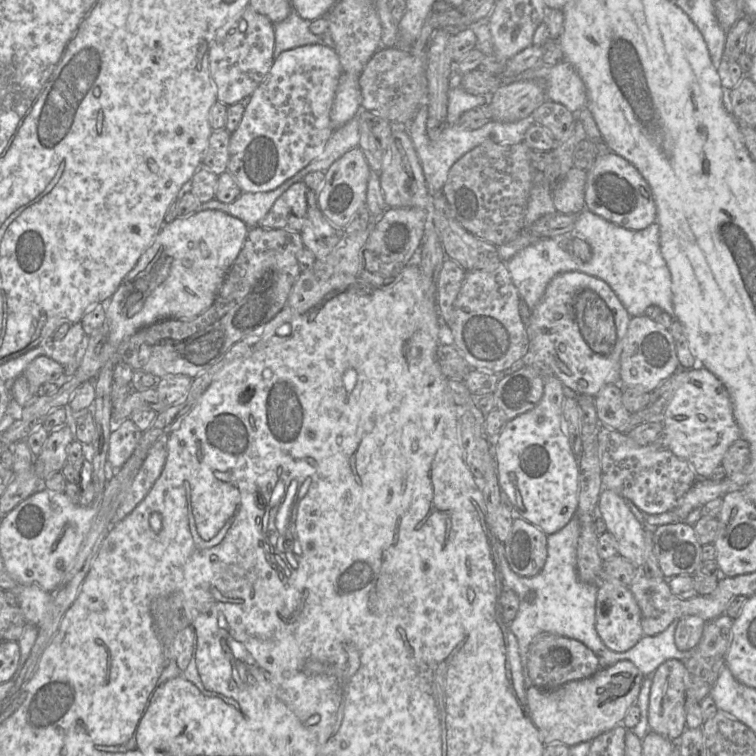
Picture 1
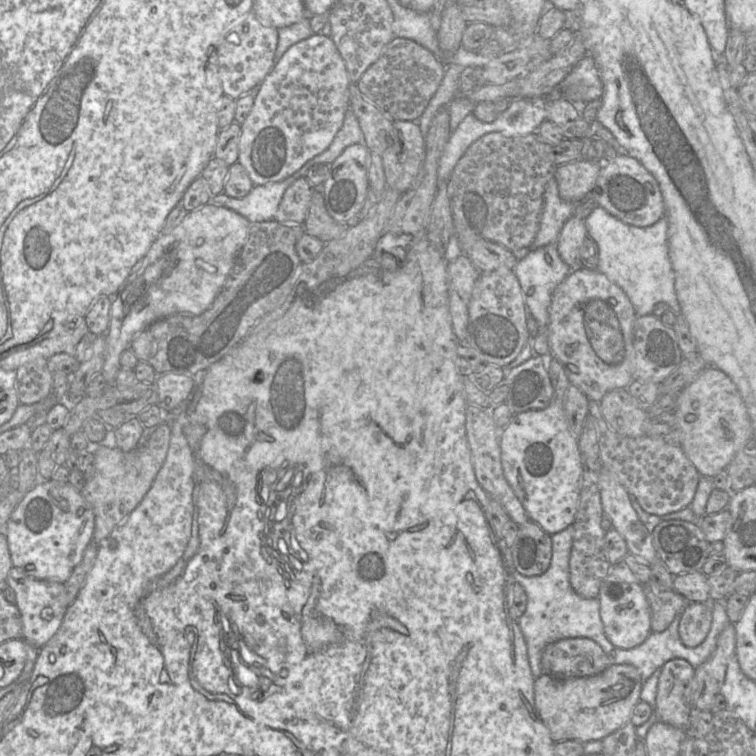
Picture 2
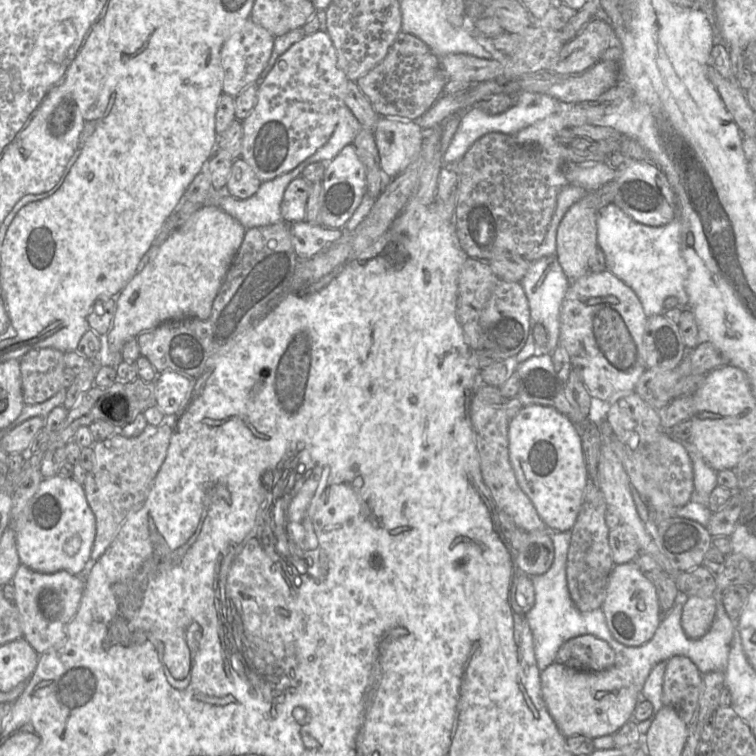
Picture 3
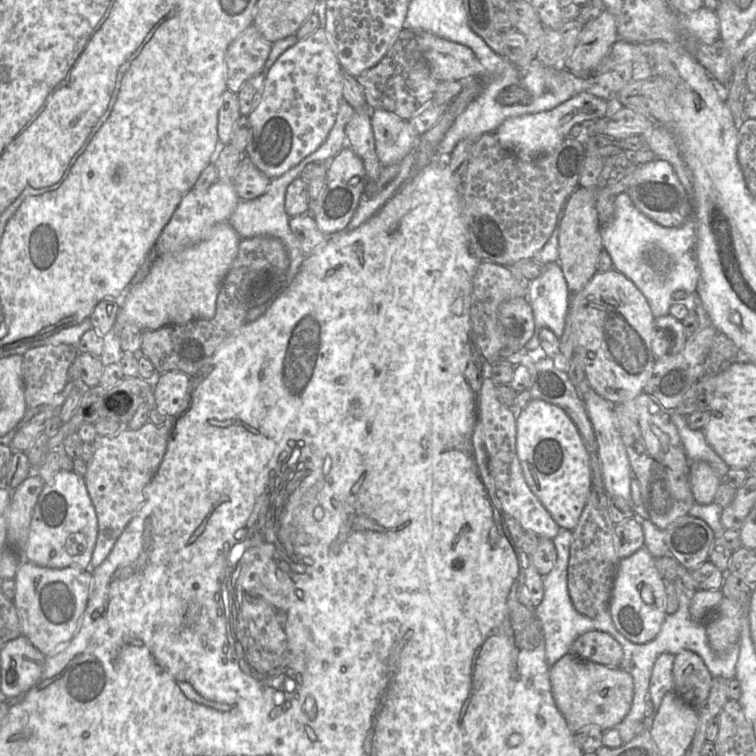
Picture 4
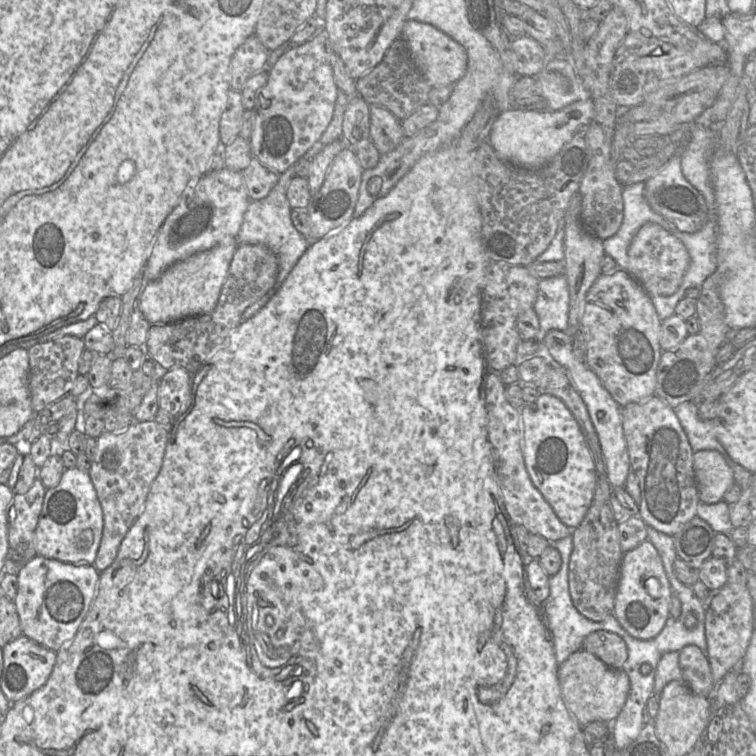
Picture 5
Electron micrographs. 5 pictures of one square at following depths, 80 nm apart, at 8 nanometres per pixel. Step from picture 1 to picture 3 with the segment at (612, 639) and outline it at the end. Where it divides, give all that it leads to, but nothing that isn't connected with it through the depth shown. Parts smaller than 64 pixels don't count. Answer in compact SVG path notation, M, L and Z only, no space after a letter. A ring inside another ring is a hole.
M633 561L614 565L601 609L611 635L625 646L638 647L648 642L662 620L656 588Z

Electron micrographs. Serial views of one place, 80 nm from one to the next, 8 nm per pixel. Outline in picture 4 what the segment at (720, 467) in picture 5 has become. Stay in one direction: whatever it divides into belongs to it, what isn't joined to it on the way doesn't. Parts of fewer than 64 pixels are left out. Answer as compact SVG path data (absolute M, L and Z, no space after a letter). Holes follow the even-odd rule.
M705 461L690 462L690 485L696 503L711 504L722 483L719 474Z

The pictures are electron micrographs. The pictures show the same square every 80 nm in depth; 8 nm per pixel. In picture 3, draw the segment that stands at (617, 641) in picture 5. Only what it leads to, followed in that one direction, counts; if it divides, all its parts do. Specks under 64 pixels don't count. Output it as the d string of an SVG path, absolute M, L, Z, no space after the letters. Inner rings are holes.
M584 634L566 641L555 661L570 668L600 671L615 666L615 652L606 641Z

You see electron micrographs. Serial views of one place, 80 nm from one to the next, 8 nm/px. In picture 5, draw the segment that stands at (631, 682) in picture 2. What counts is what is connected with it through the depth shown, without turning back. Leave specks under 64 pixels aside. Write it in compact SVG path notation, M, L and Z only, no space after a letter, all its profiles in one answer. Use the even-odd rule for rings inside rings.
M584 649L576 651L557 666L557 681L566 709L581 726L593 721L614 721L630 690L630 680L626 672L609 667Z

